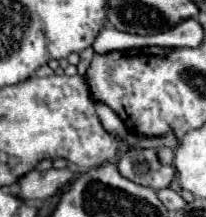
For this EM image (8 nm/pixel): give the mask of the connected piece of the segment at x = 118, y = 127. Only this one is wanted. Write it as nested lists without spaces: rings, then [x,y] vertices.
[[[95,101],[95,109],[97,109],[97,115],[101,119],[101,123],[105,125],[105,129],[115,135],[115,137],[121,137],[125,135],[125,125],[121,123],[121,119],[117,117],[117,113],[113,113],[113,109],[109,109],[105,103],[101,101]]]

